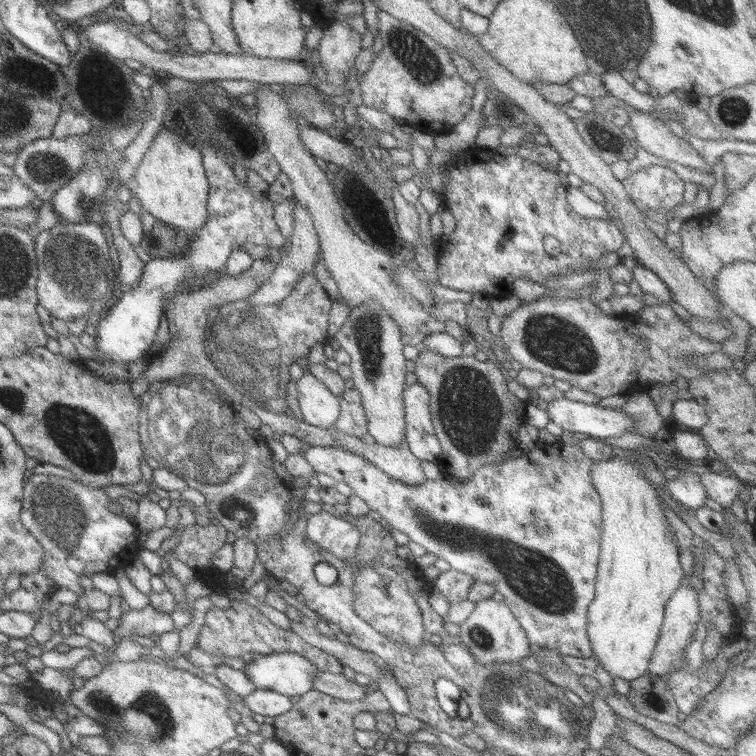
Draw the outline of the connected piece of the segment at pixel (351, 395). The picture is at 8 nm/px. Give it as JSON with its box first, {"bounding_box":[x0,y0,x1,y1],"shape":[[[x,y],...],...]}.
{"bounding_box":[332,387,367,439],"shape":[[[347,387],[338,399],[338,417],[332,427],[339,432],[360,439],[366,433],[367,421],[361,407],[359,392]]]}

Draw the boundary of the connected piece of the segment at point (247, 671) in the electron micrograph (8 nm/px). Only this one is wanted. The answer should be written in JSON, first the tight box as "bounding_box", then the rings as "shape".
{"bounding_box":[241,652,318,697],"shape":[[[293,652],[269,655],[252,655],[252,661],[245,664],[241,672],[257,690],[268,690],[288,697],[305,694],[312,689],[313,677],[318,672],[313,664]]]}

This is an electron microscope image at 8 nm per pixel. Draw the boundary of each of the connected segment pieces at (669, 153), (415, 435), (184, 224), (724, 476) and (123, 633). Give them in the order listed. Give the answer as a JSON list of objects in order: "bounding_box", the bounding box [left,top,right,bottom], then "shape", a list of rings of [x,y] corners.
[{"bounding_box":[627,112,712,173],"shape":[[[629,112],[627,125],[635,134],[635,143],[649,155],[701,173],[712,173],[695,150],[683,139],[673,135],[664,120],[655,119],[643,112]]]},{"bounding_box":[402,383,440,463],"shape":[[[419,383],[405,385],[402,391],[404,407],[404,441],[415,458],[433,463],[440,453],[440,444],[432,429],[429,392]]]},{"bounding_box":[124,129,207,234],"shape":[[[160,129],[157,132],[153,142],[143,158],[141,158],[140,164],[135,168],[135,172],[131,174],[131,178],[125,182],[124,188],[130,191],[132,197],[137,198],[141,202],[141,208],[145,212],[149,212],[151,216],[154,216],[157,220],[160,220],[164,225],[170,226],[174,229],[187,231],[189,234],[193,234],[203,223],[206,221],[206,199],[207,199],[207,180],[205,180],[205,174],[202,168],[200,150],[197,148],[185,144],[179,136],[176,130],[164,130]]]},{"bounding_box":[698,468,739,508],"shape":[[[710,468],[707,472],[698,475],[699,482],[704,488],[707,498],[711,498],[723,508],[729,508],[738,494],[739,481],[728,473]]]},{"bounding_box":[114,605,174,641],"shape":[[[147,605],[141,610],[123,612],[117,618],[117,627],[114,630],[115,638],[119,641],[122,638],[133,639],[134,636],[147,637],[152,634],[161,636],[171,632],[174,625],[169,614],[157,612]]]}]

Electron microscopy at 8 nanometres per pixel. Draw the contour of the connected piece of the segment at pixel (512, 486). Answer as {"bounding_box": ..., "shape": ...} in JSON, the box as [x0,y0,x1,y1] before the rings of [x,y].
{"bounding_box":[301,441,601,659],"shape":[[[547,441],[543,444],[545,450],[541,452],[531,449],[529,456],[480,466],[456,486],[447,477],[409,486],[387,476],[359,455],[335,446],[308,445],[301,455],[316,473],[321,472],[335,483],[343,482],[349,486],[352,495],[360,498],[368,510],[375,510],[391,529],[405,534],[425,553],[442,558],[450,569],[471,575],[474,582],[493,586],[503,597],[506,608],[520,625],[530,646],[585,659],[591,656],[585,634],[585,614],[594,598],[601,534],[600,502],[590,479],[593,461],[583,455],[578,444],[559,443],[557,448]]]}

